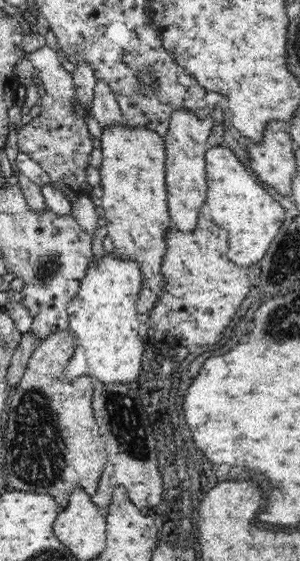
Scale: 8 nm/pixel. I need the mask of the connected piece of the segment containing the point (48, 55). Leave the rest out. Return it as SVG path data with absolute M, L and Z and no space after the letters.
M45 45L34 52L26 53L26 57L40 70L46 93L38 99L40 114L17 128L18 147L20 152L28 154L42 166L49 176L49 183L72 204L86 196L86 169L94 150L91 132L84 117L74 111L77 102L74 83L71 74L62 67L56 50Z

